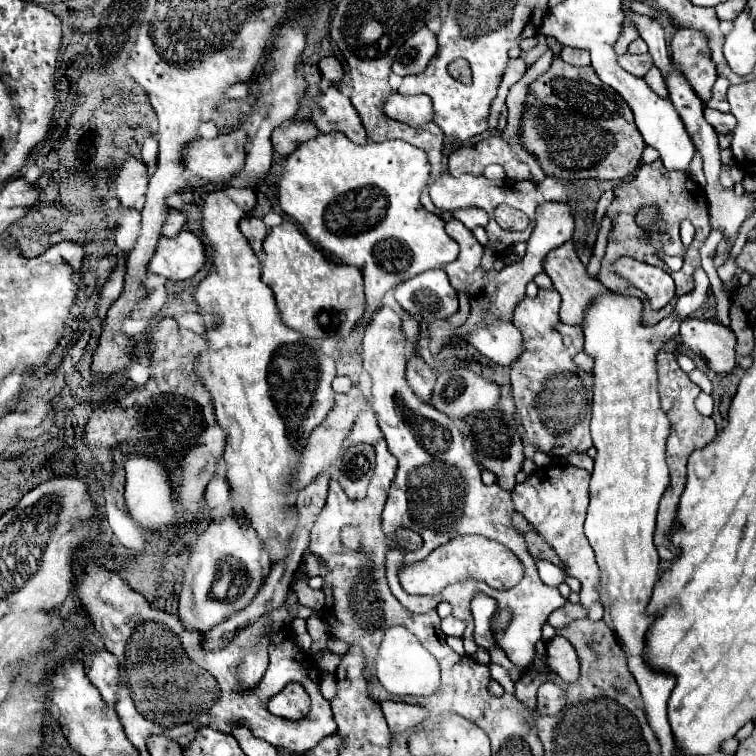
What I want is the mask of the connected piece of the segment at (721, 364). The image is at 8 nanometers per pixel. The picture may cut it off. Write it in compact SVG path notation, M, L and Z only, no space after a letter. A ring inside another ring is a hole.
M683 318L679 336L687 348L699 354L717 374L731 374L737 368L735 334L715 322L699 318Z

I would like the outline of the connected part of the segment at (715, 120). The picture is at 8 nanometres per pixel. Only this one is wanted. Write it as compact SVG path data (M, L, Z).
M705 108L703 114L705 114L705 120L717 130L721 150L729 148L729 146L731 146L731 138L733 138L733 130L735 130L735 126L737 126L735 116L733 116L733 114L723 114L723 112L711 110L711 108Z

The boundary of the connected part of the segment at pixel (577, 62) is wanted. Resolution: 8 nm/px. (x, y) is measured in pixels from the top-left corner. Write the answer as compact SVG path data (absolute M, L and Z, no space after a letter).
M563 48L561 60L573 66L589 66L589 54L587 50L575 50L575 48Z

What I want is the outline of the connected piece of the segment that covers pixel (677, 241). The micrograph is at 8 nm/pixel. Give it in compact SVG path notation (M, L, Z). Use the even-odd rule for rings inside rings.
M655 160L651 164L643 164L637 174L631 180L625 180L621 184L615 186L615 200L611 202L607 214L613 220L613 228L609 232L609 244L605 250L605 258L601 262L601 272L599 272L599 280L605 284L607 280L613 280L613 264L617 258L629 256L659 268L665 268L671 278L675 280L675 294L677 298L691 292L695 288L693 282L693 272L697 268L701 268L701 260L699 260L699 250L705 244L711 226L709 226L709 218L707 218L707 200L703 194L703 188L693 182L687 174L683 172L675 172L675 170L667 170L661 160ZM645 204L657 204L659 206L659 222L653 224L649 230L643 230L641 226L637 226L635 222L635 214L641 206ZM683 220L691 220L695 226L695 238L691 242L691 246L683 246L681 238L679 238L679 224ZM659 232L659 234L657 234ZM657 252L663 252L667 256L681 256L683 258L683 268L679 272L669 270L669 266L665 266L663 260L655 258Z

